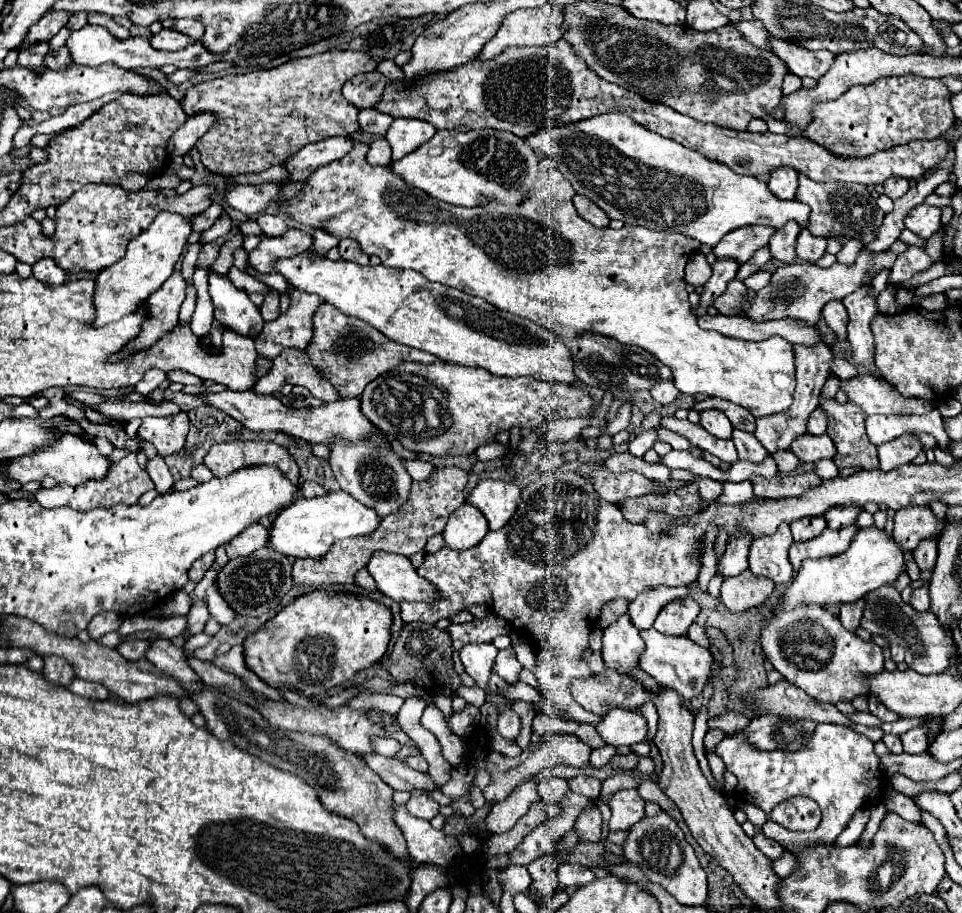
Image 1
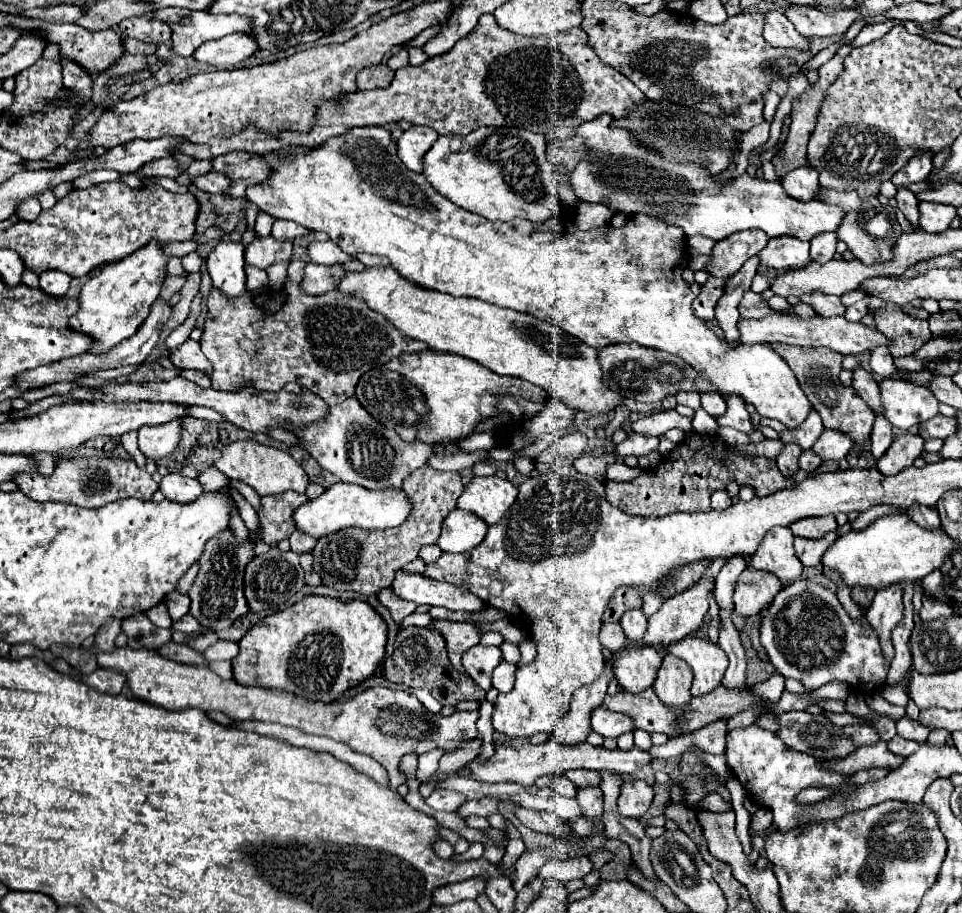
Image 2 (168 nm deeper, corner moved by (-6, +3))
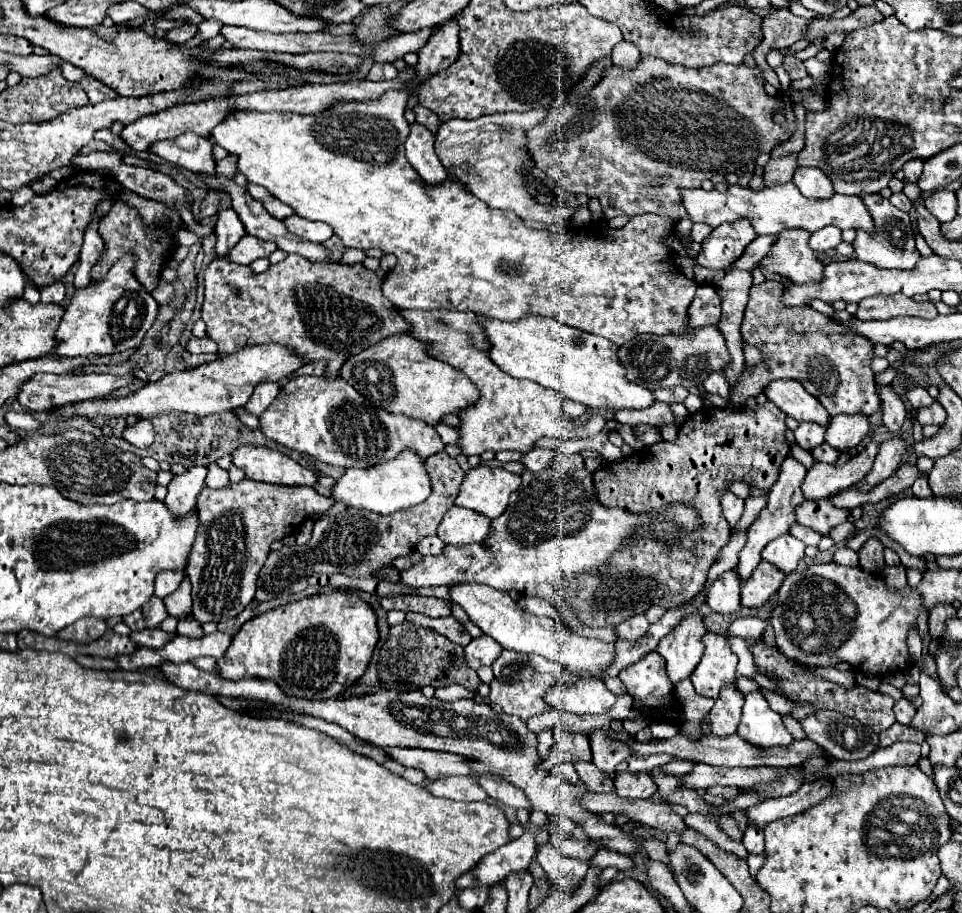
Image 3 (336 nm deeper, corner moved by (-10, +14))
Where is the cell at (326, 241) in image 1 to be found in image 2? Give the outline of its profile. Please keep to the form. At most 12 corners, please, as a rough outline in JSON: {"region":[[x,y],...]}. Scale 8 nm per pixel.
{"region":[[314,241],[308,255],[314,263],[346,263],[352,259],[332,241]]}

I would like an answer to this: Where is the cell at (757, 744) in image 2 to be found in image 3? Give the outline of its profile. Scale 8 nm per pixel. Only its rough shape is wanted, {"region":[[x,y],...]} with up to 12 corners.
{"region":[[760,690],[746,694],[738,734],[764,750],[794,742]]}

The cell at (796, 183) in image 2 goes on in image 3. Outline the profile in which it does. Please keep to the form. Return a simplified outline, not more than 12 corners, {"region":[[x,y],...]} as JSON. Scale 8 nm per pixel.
{"region":[[800,166],[792,178],[806,198],[830,198],[830,178]]}

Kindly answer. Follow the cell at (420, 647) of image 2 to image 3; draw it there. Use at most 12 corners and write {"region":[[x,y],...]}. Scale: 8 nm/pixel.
{"region":[[408,620],[390,628],[378,676],[442,688],[482,682],[464,650]]}

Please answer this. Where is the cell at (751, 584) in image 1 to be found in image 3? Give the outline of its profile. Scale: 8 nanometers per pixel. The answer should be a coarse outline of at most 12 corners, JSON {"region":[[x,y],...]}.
{"region":[[760,562],[742,584],[742,606],[756,608],[778,592],[786,574]]}

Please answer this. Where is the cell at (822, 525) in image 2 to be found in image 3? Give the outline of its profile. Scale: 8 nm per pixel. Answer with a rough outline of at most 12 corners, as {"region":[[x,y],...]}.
{"region":[[806,500],[796,522],[828,534],[848,510],[826,500]]}

